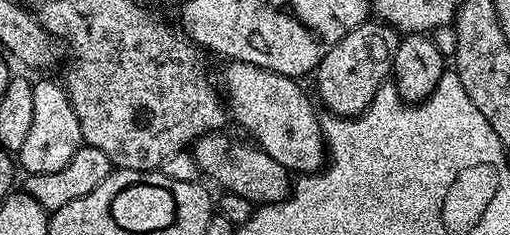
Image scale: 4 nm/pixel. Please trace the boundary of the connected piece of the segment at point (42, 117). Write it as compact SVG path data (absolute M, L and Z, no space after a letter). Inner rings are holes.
M36 81L34 91L34 120L30 132L18 154L18 165L25 174L42 171L62 171L70 159L74 159L74 151L82 144L82 131L78 127L78 115L74 115L68 92L63 84L56 81Z

